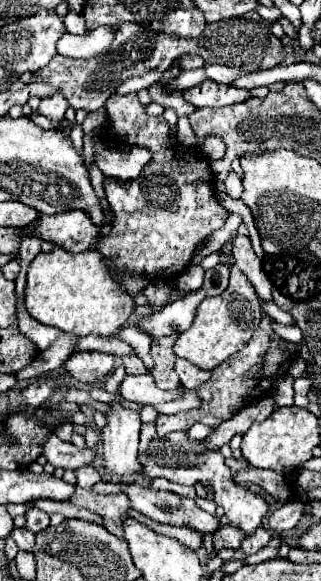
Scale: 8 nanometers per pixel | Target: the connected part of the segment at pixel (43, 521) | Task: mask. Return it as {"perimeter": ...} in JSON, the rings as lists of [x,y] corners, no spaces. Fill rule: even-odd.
{"perimeter":[[[29,509],[27,513],[25,513],[25,517],[27,517],[27,523],[25,523],[25,527],[31,531],[31,533],[39,533],[39,531],[43,531],[43,529],[47,529],[49,527],[49,515],[47,513],[43,513],[41,509]]]}

